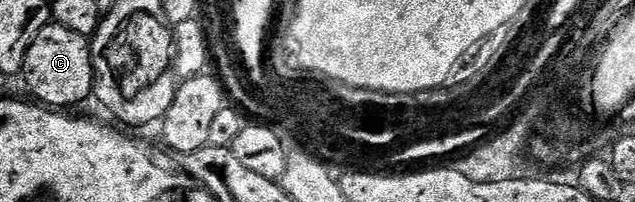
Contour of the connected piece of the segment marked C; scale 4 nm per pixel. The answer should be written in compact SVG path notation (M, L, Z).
M53 22L44 26L40 34L32 42L26 55L26 61L21 70L21 75L26 76L26 84L35 101L49 106L54 110L70 110L73 104L82 104L86 99L91 99L94 91L94 59L90 53L91 41L87 37L76 34L72 30L64 30L64 26Z

